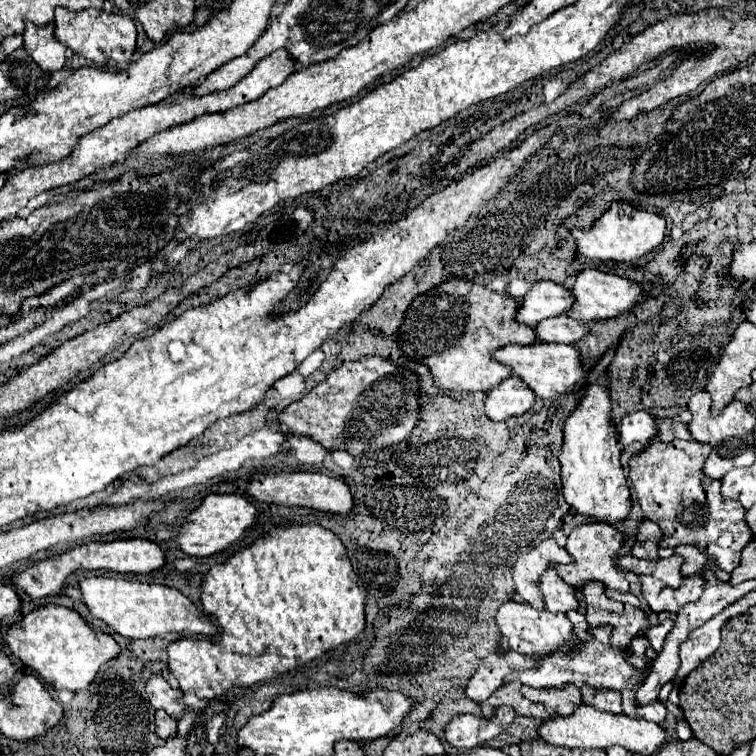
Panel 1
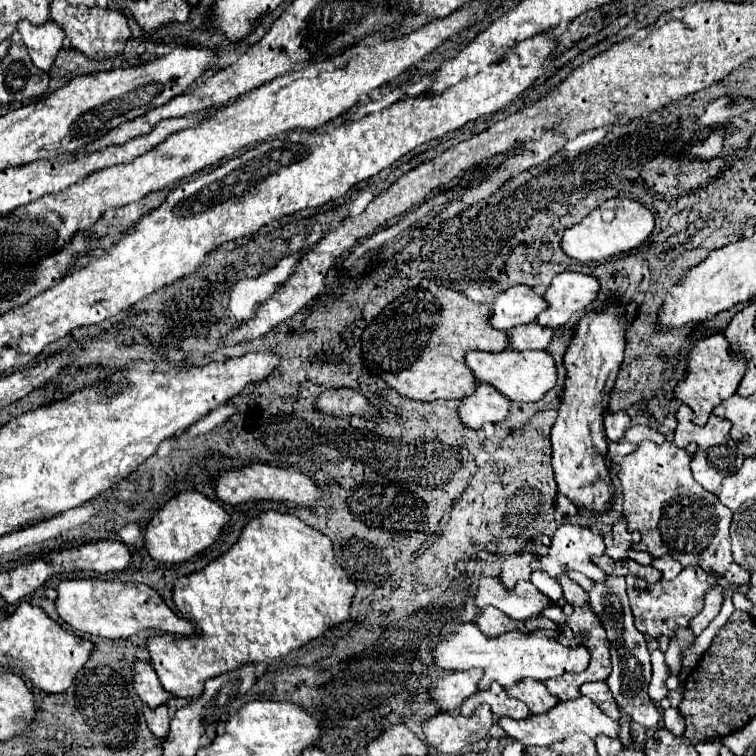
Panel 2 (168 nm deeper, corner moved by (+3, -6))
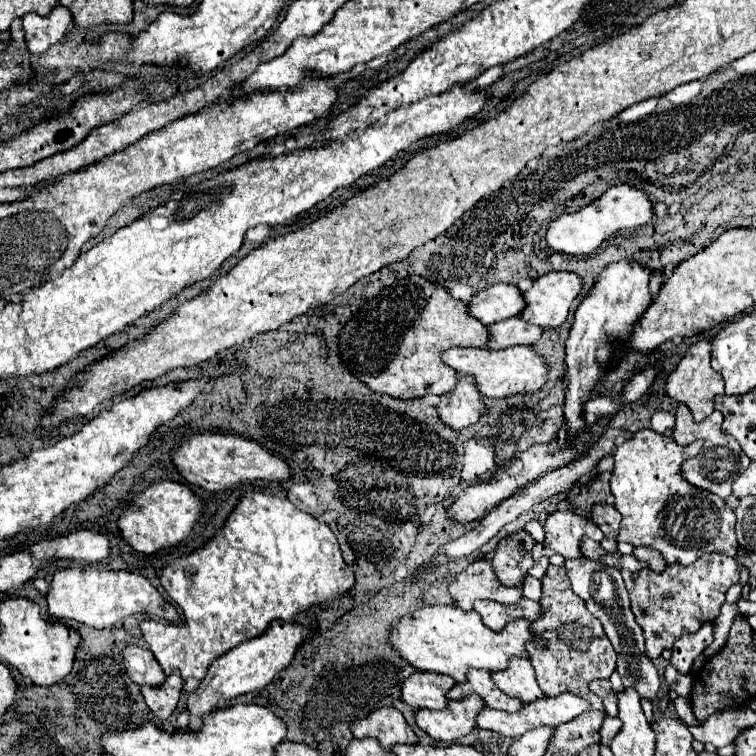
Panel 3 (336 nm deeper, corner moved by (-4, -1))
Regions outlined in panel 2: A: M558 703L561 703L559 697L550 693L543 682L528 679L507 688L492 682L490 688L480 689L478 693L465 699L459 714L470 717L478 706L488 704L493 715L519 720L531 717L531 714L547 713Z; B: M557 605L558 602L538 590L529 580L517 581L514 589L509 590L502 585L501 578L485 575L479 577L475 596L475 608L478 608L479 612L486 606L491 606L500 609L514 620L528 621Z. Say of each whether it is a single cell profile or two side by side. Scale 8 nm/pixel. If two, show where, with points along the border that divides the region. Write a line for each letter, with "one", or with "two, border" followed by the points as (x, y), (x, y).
A: two, border (506, 688), (505, 690), (520, 700), (531, 713)
B: one

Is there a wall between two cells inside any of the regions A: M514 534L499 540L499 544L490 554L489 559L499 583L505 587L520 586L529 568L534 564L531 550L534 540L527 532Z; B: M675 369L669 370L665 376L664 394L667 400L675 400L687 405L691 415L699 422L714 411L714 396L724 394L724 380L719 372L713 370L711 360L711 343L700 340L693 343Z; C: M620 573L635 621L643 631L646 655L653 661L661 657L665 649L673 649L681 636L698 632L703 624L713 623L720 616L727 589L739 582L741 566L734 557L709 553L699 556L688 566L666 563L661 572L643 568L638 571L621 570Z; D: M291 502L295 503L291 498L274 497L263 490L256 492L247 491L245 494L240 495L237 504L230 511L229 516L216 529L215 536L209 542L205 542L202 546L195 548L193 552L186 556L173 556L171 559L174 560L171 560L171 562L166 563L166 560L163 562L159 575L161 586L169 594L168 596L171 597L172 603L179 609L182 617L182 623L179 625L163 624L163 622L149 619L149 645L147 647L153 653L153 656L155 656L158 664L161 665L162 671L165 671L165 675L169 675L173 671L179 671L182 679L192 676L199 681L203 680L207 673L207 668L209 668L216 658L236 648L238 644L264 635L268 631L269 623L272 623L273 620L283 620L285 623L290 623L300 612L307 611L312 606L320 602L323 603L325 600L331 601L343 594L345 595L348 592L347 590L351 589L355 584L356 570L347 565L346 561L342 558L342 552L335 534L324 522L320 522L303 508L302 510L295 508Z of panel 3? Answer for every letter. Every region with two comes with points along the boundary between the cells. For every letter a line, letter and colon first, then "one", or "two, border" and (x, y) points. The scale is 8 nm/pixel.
A: one
B: one
C: one
D: one

